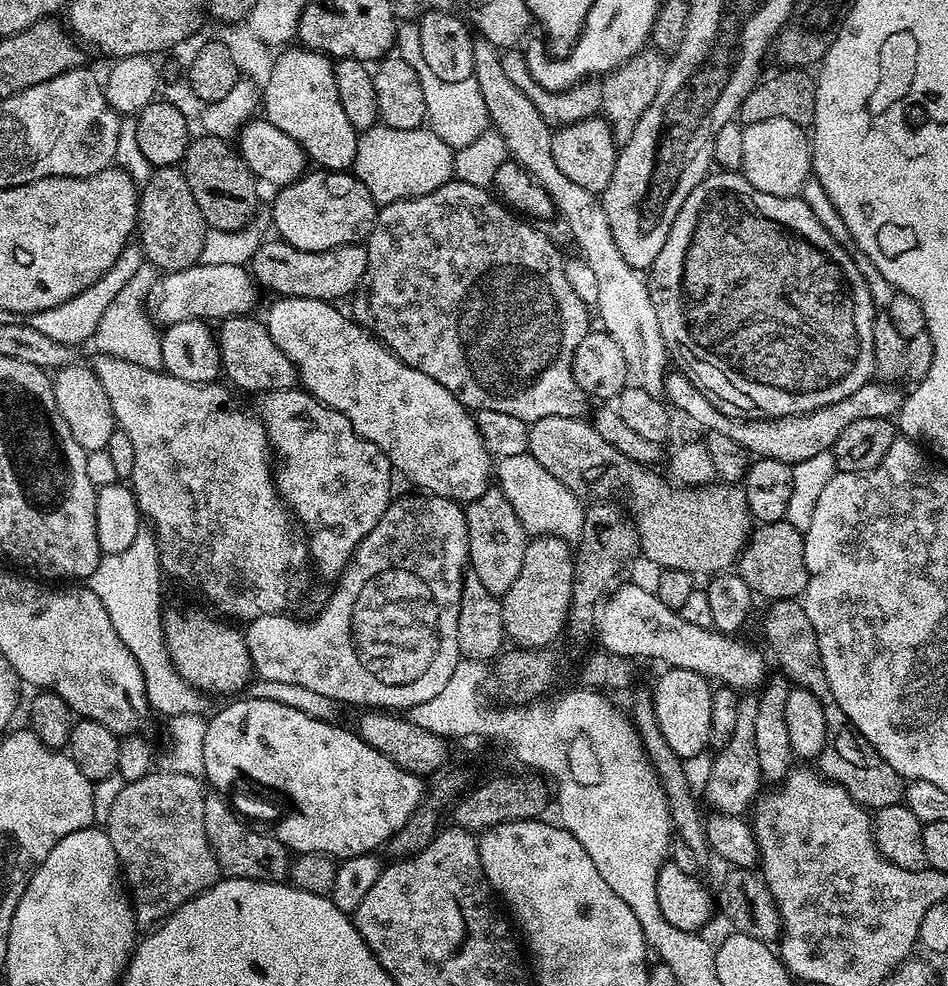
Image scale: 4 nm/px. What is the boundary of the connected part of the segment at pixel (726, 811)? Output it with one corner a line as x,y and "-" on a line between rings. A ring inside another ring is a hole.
741,695
734,734
730,742
715,753
716,761
708,772
708,785
704,788
704,796
712,810
721,816
740,816
744,811
747,813
761,795
762,777
758,770
758,750
754,748
754,718
758,715
758,706
759,699
755,695

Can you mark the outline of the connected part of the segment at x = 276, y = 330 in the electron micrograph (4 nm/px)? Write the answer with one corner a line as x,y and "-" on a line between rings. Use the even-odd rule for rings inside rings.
282,296
273,299
273,301
273,304
268,308
268,316
266,315
268,333
270,338
274,338
278,350
282,350
282,354
286,354
286,358
290,358
292,365
295,366
303,391
311,394
316,400
321,400
327,408
333,408
342,413
352,423
361,440
381,448
393,469
399,475
401,472
402,475
413,480
420,487
417,489
433,496
445,496
457,502
482,498
482,494
489,488
490,481
494,476
494,457
488,452
487,446
483,442
475,415
465,408
462,402
458,402
458,398
454,398
454,394
450,394
450,390
446,390
446,386
442,386
442,382
434,382
434,378
430,378
430,374
422,374
422,370
414,370
414,366
406,366
406,362
402,362
381,340
377,340
371,332
366,331
361,324
357,324
347,311
339,312
336,309
339,307
335,303
314,298
294,298
293,296

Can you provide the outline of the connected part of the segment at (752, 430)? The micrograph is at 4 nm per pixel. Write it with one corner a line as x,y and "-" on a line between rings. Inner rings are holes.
679,370
669,371
664,380
664,396
667,403
673,409
676,408
684,416
689,416
696,424
701,424
708,432
717,432
734,439
746,451
756,458
774,458
787,464
797,464
806,458
814,458
814,454
822,454
831,450
838,442
838,434
851,426
853,422
859,422
861,418
892,418
899,413
904,404
905,393
895,388
895,383
876,384
870,382
850,394
850,398
842,398
842,402
831,404
825,408
819,408
813,412
803,412
801,416
783,416
777,420
749,420
742,416
731,416
722,410
718,410
686,378
-
676,407
676,408
675,408

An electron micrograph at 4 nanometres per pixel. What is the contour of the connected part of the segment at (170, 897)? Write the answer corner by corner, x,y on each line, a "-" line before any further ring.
154,770
146,774
146,778
138,778
138,782
130,782
118,790
118,798
114,798
114,806
110,806
106,831
120,863
122,879
136,914
137,929
151,930
163,924
178,906
190,902
190,898
202,894
221,879
216,855
206,838
205,795
201,777
171,770

